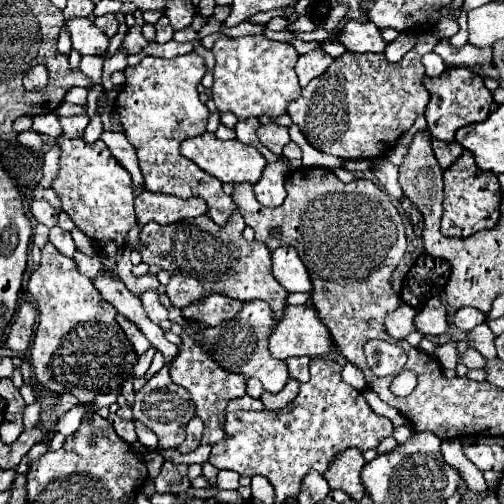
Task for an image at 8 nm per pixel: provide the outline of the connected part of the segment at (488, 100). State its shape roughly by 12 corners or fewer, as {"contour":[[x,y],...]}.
{"contour":[[469,68],[425,76],[427,132],[453,142],[485,122],[493,96]]}

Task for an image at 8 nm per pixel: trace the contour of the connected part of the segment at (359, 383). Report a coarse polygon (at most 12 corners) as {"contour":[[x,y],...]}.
{"contour":[[357,366],[343,368],[343,380],[359,392],[367,390],[367,382]]}

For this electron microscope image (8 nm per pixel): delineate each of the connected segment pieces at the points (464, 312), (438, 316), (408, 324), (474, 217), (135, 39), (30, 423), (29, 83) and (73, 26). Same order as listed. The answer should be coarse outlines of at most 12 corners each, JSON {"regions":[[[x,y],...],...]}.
{"regions":[[[461,308],[455,326],[461,330],[473,330],[485,322],[485,314],[477,308]],[[431,298],[415,316],[415,328],[425,336],[445,334],[447,308]],[[411,306],[399,308],[385,318],[387,332],[395,340],[415,330]],[[465,150],[445,170],[441,234],[499,222],[501,186]],[[139,9],[134,27],[123,41],[128,54],[138,54],[148,45],[141,33],[144,24]],[[35,398],[25,408],[25,428],[33,428],[39,420],[41,404]],[[35,66],[23,78],[27,90],[41,90],[47,84],[45,66]],[[69,18],[65,30],[81,56],[103,54],[107,36],[89,18]]]}

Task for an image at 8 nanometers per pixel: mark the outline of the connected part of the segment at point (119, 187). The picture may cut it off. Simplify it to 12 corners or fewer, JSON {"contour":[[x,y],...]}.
{"contour":[[61,136],[51,188],[99,246],[135,226],[131,174]]}

